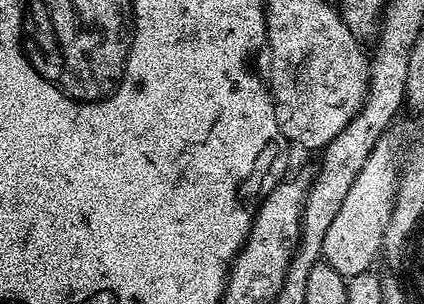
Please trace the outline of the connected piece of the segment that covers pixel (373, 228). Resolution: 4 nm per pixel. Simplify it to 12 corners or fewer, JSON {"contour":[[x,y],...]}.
{"contour":[[376,141],[322,259],[343,277],[383,250],[400,178],[398,143]]}

